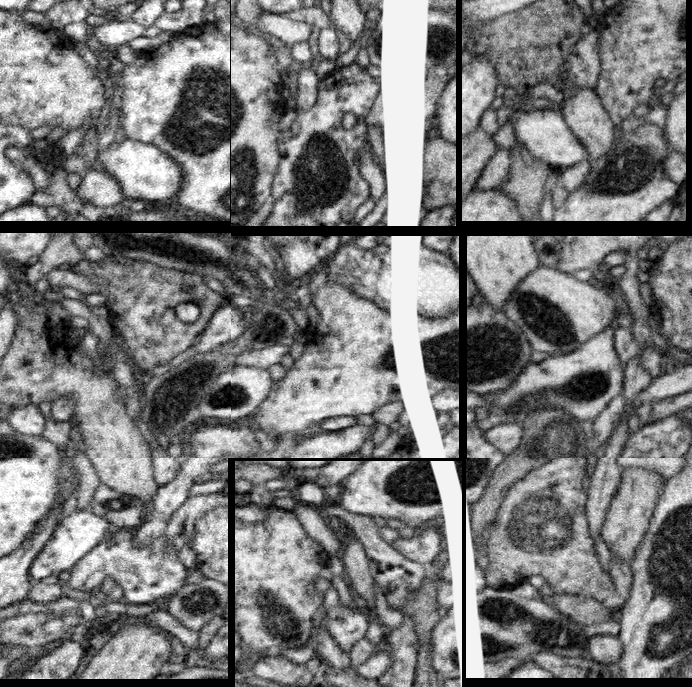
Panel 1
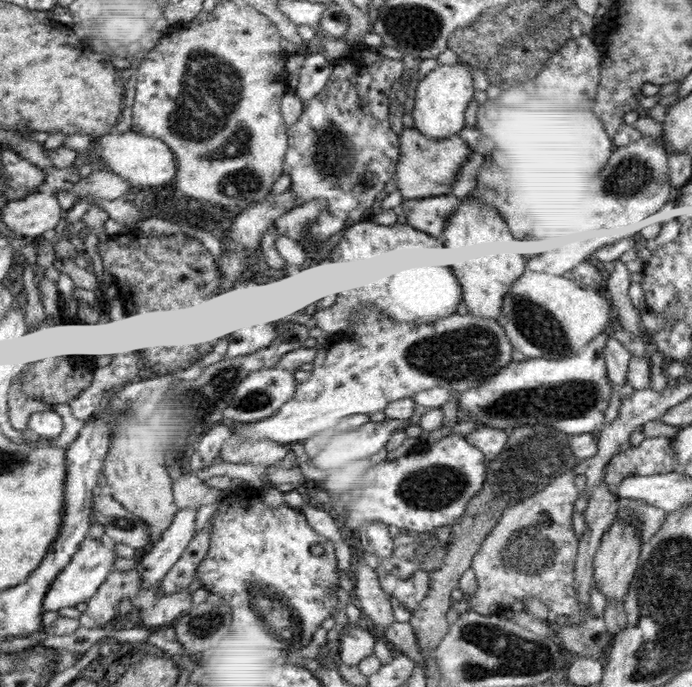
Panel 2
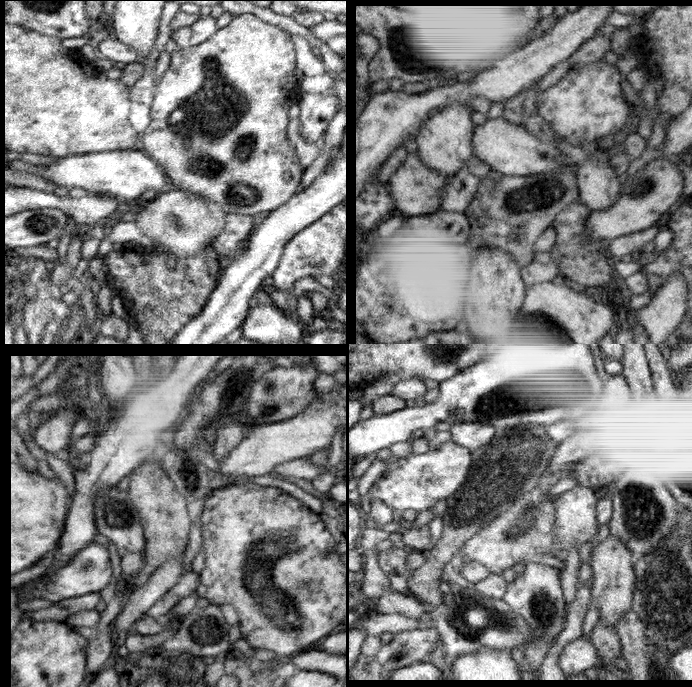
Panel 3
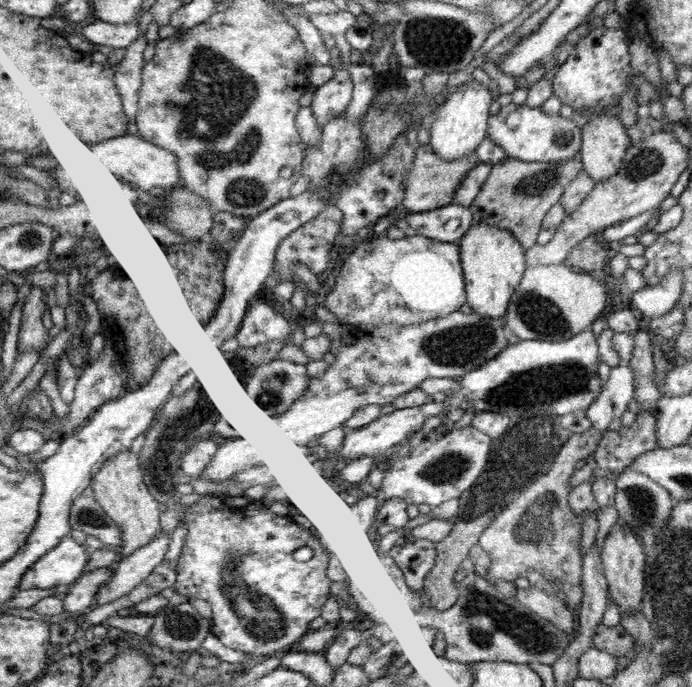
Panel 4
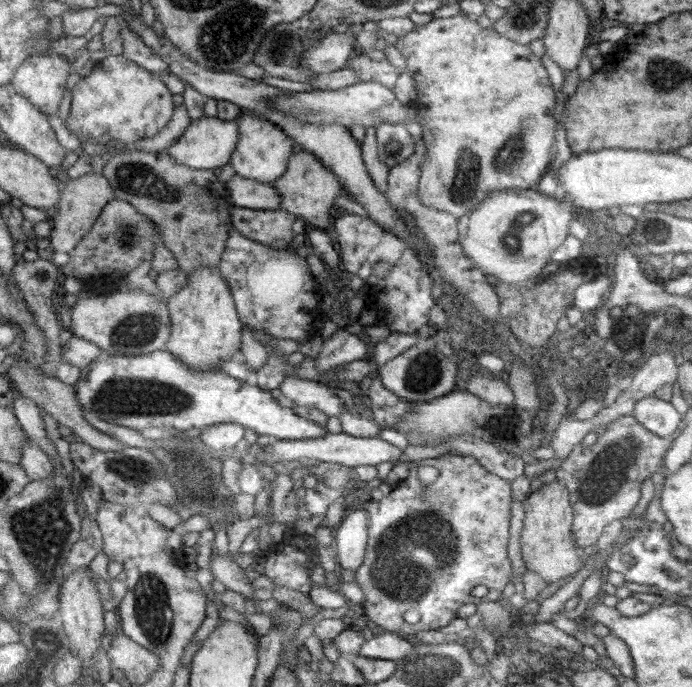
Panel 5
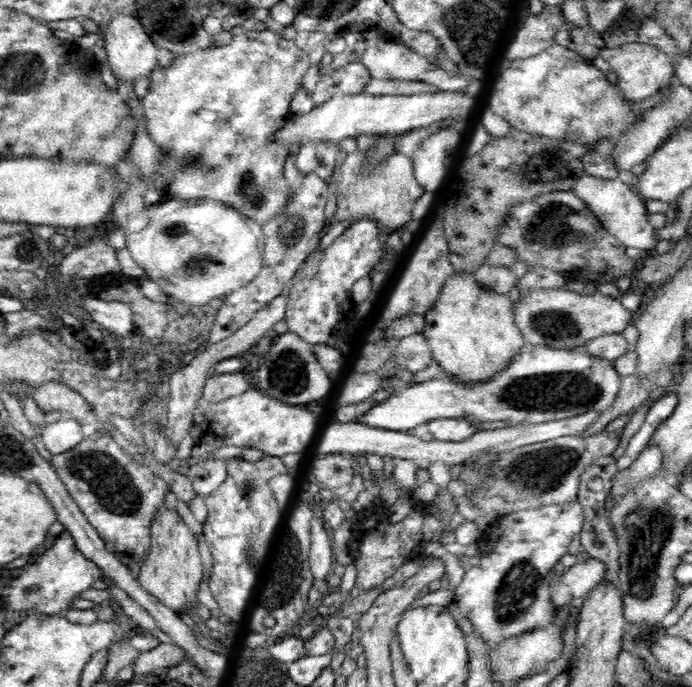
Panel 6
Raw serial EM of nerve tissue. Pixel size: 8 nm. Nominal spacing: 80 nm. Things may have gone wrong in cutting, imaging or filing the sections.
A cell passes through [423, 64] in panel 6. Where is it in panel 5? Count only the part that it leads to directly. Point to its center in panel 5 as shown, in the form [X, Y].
[329, 55]

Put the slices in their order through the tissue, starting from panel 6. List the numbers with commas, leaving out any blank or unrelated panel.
6, 5, 3, 4, 2, 1

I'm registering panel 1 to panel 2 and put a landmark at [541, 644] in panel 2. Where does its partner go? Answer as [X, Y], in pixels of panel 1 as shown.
[555, 618]

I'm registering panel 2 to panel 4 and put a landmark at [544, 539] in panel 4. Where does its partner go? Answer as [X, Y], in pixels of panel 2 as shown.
[535, 558]

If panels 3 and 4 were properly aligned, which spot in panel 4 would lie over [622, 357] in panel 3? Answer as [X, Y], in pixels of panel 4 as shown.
[623, 352]

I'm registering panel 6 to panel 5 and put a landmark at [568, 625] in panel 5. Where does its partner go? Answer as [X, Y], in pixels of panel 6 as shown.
[152, 640]

